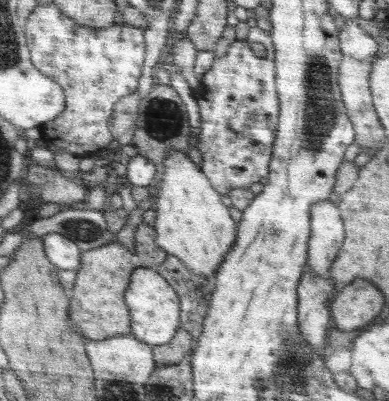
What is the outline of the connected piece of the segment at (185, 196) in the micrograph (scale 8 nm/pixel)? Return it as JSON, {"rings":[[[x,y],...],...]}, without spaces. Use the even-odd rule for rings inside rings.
{"rings":[[[170,151],[163,158],[163,165],[164,174],[154,196],[156,218],[153,227],[157,235],[155,243],[168,255],[180,259],[189,271],[212,280],[213,274],[220,269],[230,250],[237,244],[236,222],[230,217],[229,208],[220,200],[221,194],[212,188],[208,177],[186,153]]]}

